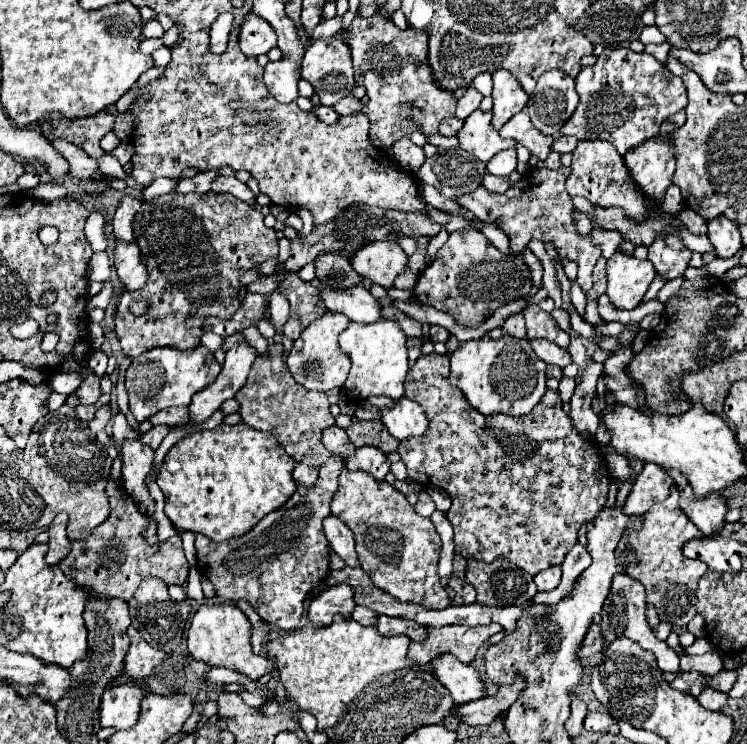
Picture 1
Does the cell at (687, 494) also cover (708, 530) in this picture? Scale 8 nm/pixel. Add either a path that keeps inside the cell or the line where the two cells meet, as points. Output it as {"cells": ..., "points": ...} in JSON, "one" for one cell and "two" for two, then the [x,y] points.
{"cells":"one","points":[[695,512]]}

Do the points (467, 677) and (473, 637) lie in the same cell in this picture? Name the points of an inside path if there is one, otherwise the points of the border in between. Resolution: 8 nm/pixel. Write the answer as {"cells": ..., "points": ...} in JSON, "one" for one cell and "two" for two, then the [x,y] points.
{"cells":"two","points":[[432,672],[430,661],[445,652],[454,654],[462,663],[470,665]]}

